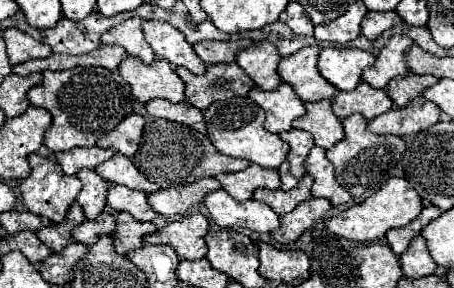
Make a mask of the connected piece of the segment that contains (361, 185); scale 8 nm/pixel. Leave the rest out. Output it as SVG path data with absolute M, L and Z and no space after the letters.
M359 113L343 119L345 139L327 151L327 159L335 165L337 181L357 199L365 199L379 191L387 179L403 177L403 153L405 141L397 135L375 135L367 129L367 119Z

